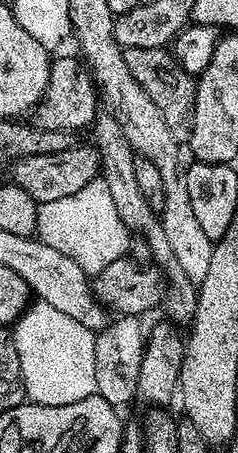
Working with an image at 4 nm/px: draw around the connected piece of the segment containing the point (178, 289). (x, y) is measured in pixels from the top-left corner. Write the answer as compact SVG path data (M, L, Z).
M107 111L98 112L91 126L92 144L101 156L101 171L99 177L106 181L111 190L112 202L115 203L119 216L129 229L130 234L142 237L151 247L152 264L161 270L165 276L165 296L163 298L164 316L178 327L185 327L192 322L197 310L197 285L183 271L179 259L175 259L175 251L171 251L171 242L167 239L167 231L163 231L163 223L158 210L143 199L143 191L139 191L139 182L135 179L135 159L137 154L127 143L127 135L123 135L123 127L115 123L115 115Z

